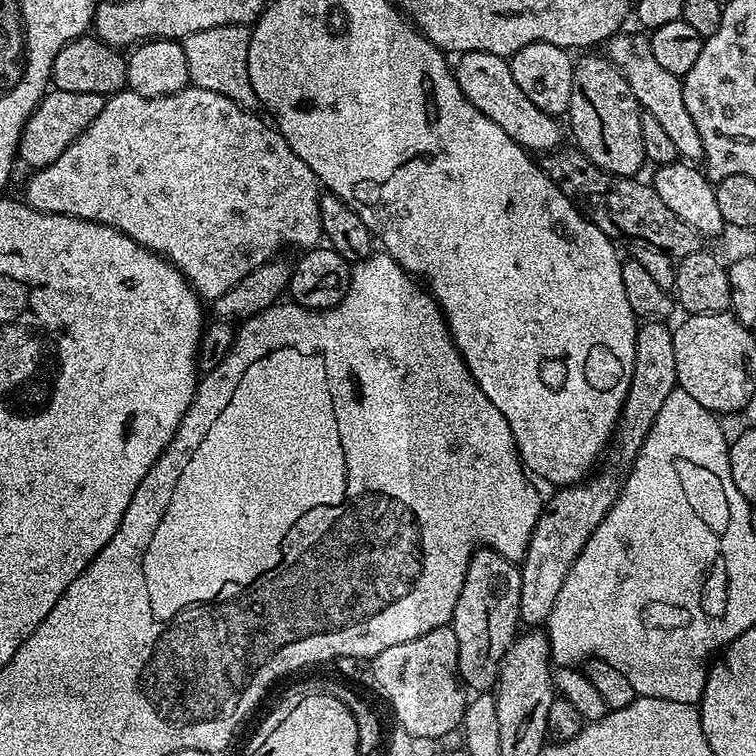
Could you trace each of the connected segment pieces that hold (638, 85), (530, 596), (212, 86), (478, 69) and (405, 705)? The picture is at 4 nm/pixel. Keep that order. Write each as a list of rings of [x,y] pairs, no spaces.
[[[621,30],[606,41],[608,60],[618,66],[641,109],[654,114],[654,118],[666,129],[666,135],[674,141],[677,157],[688,162],[703,161],[702,138],[698,135],[698,126],[694,126],[694,118],[690,118],[690,110],[686,110],[686,98],[682,98],[684,86],[681,77],[670,74],[670,70],[665,70],[655,60],[651,39],[643,31],[628,31]]]
[[[612,472],[589,475],[578,484],[559,489],[557,496],[547,497],[541,507],[540,516],[532,531],[528,549],[519,565],[521,574],[521,621],[528,626],[540,626],[554,610],[555,599],[562,589],[566,574],[570,573],[575,559],[582,554],[583,547],[594,530],[607,516],[607,512],[620,497],[621,477]]]
[[[242,24],[214,26],[214,30],[198,30],[198,34],[187,36],[182,43],[189,81],[202,90],[214,90],[214,94],[230,98],[230,102],[234,102],[240,108],[255,109],[258,101],[248,69],[251,37],[251,31]]]
[[[465,52],[457,60],[460,61],[455,61],[454,71],[462,94],[466,94],[468,101],[478,106],[478,110],[482,110],[490,122],[498,122],[498,126],[502,126],[502,130],[506,130],[506,134],[510,134],[510,138],[514,138],[514,142],[521,144],[529,153],[547,154],[561,147],[560,139],[566,136],[565,129],[564,132],[560,129],[561,121],[538,110],[538,106],[534,106],[534,102],[530,102],[530,98],[518,90],[512,65],[505,57],[485,52]]]
[[[451,626],[435,628],[410,642],[390,646],[371,661],[372,676],[392,703],[396,720],[409,737],[446,738],[464,722],[465,689],[458,666],[458,641]]]

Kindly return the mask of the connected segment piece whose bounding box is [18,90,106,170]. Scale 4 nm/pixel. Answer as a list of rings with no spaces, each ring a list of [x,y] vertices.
[[[70,90],[49,91],[40,99],[40,105],[32,111],[22,130],[19,159],[25,160],[32,170],[50,166],[50,162],[54,162],[58,154],[62,154],[62,150],[66,150],[66,146],[70,146],[70,142],[74,142],[74,138],[78,138],[78,134],[82,134],[82,130],[86,130],[86,126],[90,126],[90,122],[94,122],[98,114],[102,114],[105,99],[102,94],[74,94]]]

